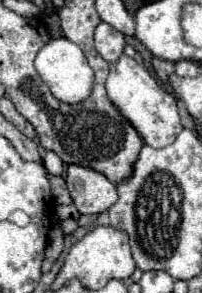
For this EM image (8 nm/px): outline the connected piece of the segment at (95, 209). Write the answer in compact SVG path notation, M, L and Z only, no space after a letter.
M67 168L67 188L79 214L101 214L117 202L117 188L103 174L83 168Z

